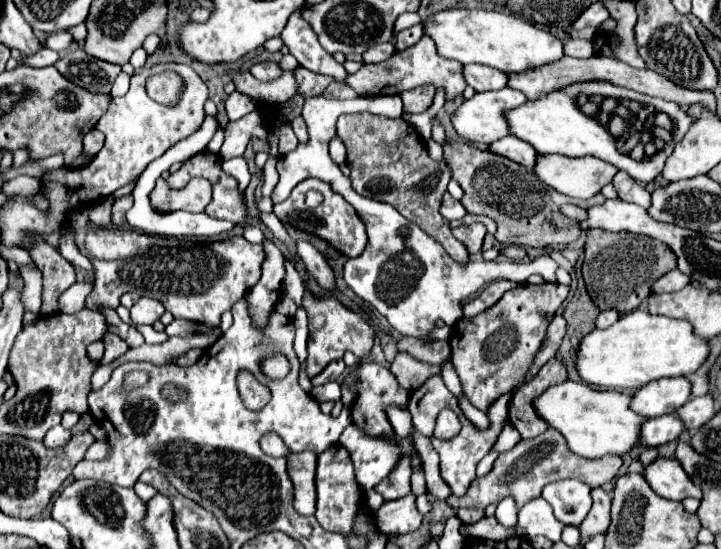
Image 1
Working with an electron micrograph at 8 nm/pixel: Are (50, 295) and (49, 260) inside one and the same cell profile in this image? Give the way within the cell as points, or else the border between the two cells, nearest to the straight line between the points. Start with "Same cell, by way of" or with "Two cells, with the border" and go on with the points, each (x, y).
Same cell, by way of (50, 278)

